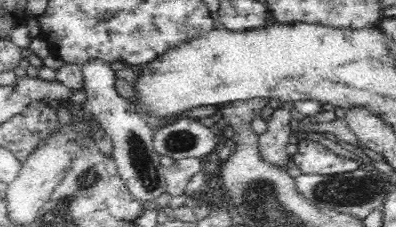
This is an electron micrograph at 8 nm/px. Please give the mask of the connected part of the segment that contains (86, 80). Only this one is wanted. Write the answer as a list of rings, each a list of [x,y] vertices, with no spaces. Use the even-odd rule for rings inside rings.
[[[89,58],[85,62],[79,62],[81,79],[83,79],[84,91],[87,100],[83,104],[86,112],[97,116],[102,121],[102,130],[111,138],[113,143],[112,159],[115,161],[117,173],[121,177],[123,185],[129,190],[133,199],[139,200],[142,204],[149,201],[155,202],[159,196],[166,193],[166,172],[159,161],[159,155],[155,155],[151,138],[154,129],[150,128],[145,119],[139,115],[131,114],[130,104],[122,96],[115,93],[113,82],[115,73],[110,65],[102,58]]]

